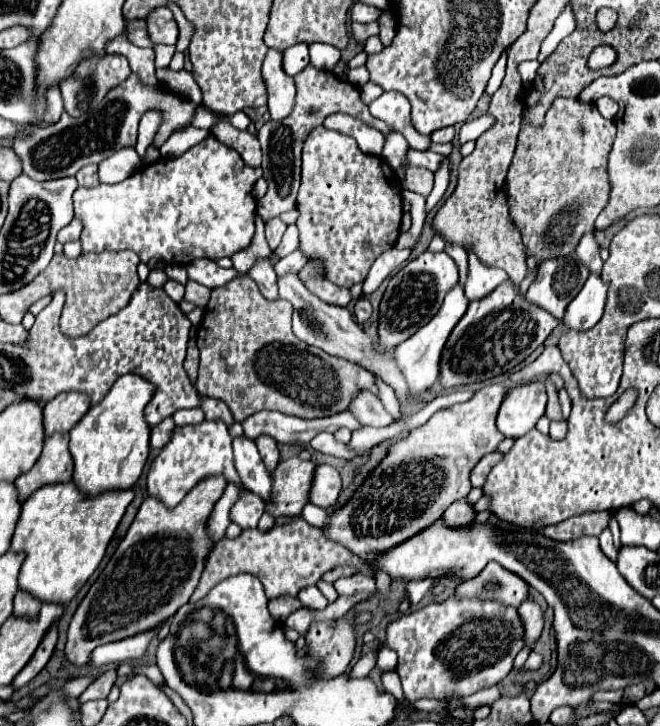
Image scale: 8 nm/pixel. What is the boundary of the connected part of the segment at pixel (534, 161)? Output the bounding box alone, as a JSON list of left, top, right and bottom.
[507,99,615,259]

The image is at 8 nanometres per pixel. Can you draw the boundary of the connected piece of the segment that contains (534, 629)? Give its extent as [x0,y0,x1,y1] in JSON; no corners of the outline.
[519,597,545,645]

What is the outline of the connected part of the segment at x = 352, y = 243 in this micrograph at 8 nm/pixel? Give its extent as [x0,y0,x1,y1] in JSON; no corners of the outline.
[297,127,403,287]

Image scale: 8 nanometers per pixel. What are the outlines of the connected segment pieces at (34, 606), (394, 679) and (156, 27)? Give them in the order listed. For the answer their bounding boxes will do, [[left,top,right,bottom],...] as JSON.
[[13,589,41,617],[381,671,406,704],[147,7,179,45]]

